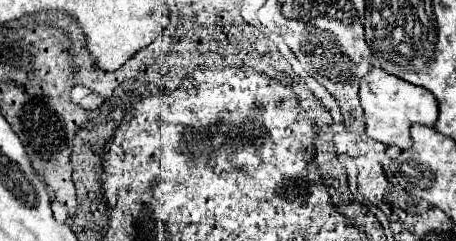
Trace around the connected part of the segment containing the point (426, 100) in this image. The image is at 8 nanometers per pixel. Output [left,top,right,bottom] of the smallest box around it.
[360,68,438,150]

